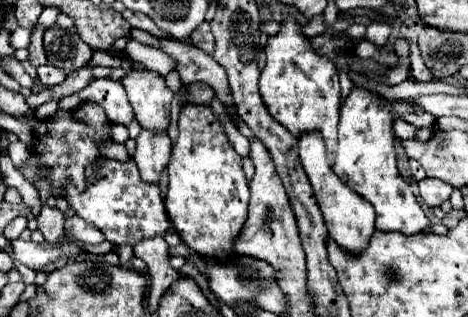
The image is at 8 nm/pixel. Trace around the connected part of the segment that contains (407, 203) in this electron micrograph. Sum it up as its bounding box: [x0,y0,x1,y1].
[332,85,428,235]

